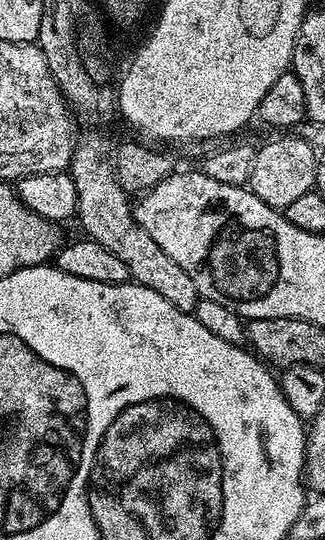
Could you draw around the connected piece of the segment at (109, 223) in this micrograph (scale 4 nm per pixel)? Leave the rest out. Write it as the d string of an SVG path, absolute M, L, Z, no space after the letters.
M89 131L80 136L77 146L73 148L73 156L68 165L68 173L75 181L75 193L77 194L76 218L81 219L81 227L88 238L95 240L103 249L108 249L127 265L130 280L147 289L155 289L159 297L167 297L171 305L180 311L193 313L197 307L199 296L195 289L195 281L187 277L163 249L159 249L158 243L135 221L130 196L121 188L117 180L117 169L112 158L105 154L111 151L109 139L100 135L97 131Z

